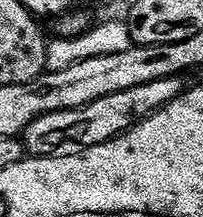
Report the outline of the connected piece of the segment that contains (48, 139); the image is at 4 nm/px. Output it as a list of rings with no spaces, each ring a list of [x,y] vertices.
[[[181,77],[159,79],[155,83],[143,83],[143,87],[131,87],[131,91],[119,91],[119,95],[107,95],[107,99],[99,99],[82,109],[43,115],[25,128],[23,144],[26,154],[29,157],[55,157],[66,147],[89,149],[93,145],[107,143],[181,96],[187,88],[183,82]]]

